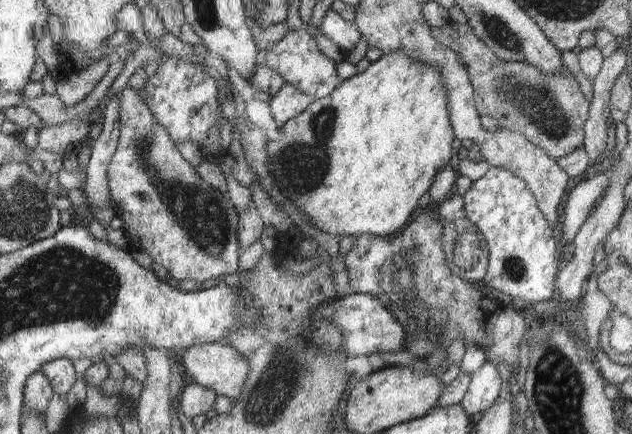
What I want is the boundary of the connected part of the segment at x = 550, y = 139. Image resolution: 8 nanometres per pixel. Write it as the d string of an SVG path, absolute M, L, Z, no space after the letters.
M449 23L441 28L431 28L431 33L447 48L455 50L461 62L469 70L470 81L474 86L475 105L481 115L491 115L497 119L498 127L511 129L523 134L530 142L542 147L551 158L557 160L576 151L584 143L584 123L588 118L590 101L585 98L575 76L563 65L557 73L543 73L531 63L499 59L493 50L473 31L468 24Z

